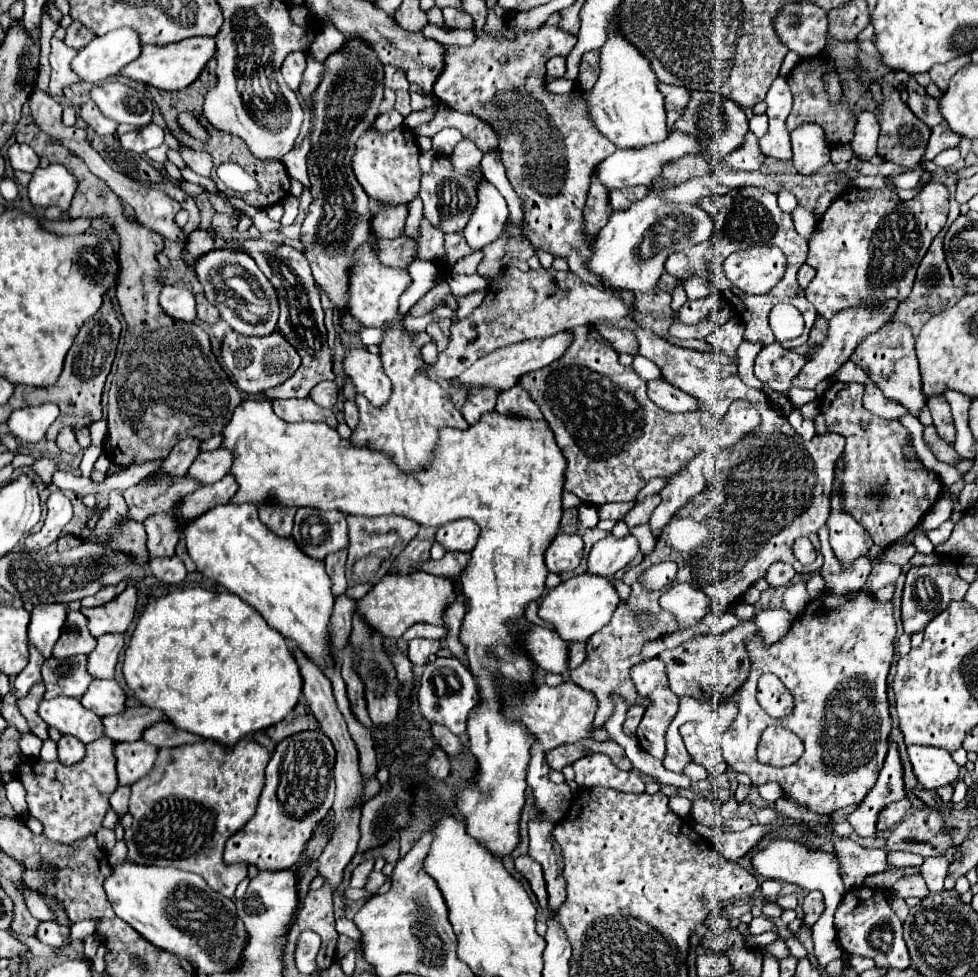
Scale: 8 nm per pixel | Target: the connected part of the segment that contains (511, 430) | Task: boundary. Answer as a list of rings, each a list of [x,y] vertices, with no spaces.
[[[266,398],[244,400],[232,420],[222,430],[222,448],[234,454],[230,474],[234,476],[238,490],[232,504],[252,502],[256,506],[268,500],[284,508],[318,508],[318,510],[340,510],[342,514],[362,514],[362,516],[384,516],[400,514],[416,520],[422,526],[436,528],[452,520],[472,518],[480,526],[478,544],[471,552],[470,566],[460,578],[462,594],[468,600],[460,640],[466,644],[466,654],[470,660],[470,670],[476,676],[480,706],[468,722],[468,748],[478,758],[480,774],[476,786],[458,788],[458,810],[462,812],[468,832],[478,838],[490,852],[498,858],[510,854],[518,842],[518,822],[520,812],[526,802],[526,766],[530,762],[530,746],[534,738],[518,722],[510,722],[502,716],[500,688],[494,680],[496,672],[526,684],[534,680],[534,662],[526,652],[512,640],[506,626],[508,620],[518,620],[528,624],[524,618],[524,608],[530,600],[538,600],[546,590],[544,580],[548,568],[544,564],[544,552],[558,534],[562,518],[562,490],[566,482],[566,458],[562,450],[554,444],[554,434],[544,420],[514,420],[514,416],[502,416],[498,412],[488,412],[478,420],[478,424],[468,430],[444,428],[440,432],[440,448],[436,452],[436,462],[418,474],[404,474],[398,466],[382,452],[372,452],[368,448],[354,448],[350,440],[342,440],[334,428],[324,422],[284,422],[272,410],[272,402]]]

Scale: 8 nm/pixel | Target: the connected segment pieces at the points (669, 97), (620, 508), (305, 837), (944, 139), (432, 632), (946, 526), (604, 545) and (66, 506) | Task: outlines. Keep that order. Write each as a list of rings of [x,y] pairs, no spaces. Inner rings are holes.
[[[658,84],[658,90],[666,98],[666,110],[682,110],[690,102],[690,90],[682,86],[670,86],[670,84]]]
[[[612,502],[612,504],[604,504],[598,508],[598,516],[600,520],[622,520],[622,516],[632,508],[634,504],[626,504],[626,502]]]
[[[316,730],[282,740],[266,766],[266,786],[260,794],[256,814],[226,842],[224,864],[248,862],[248,866],[272,872],[298,864],[306,842],[312,838],[314,824],[332,810],[334,756],[330,738]]]
[[[938,124],[936,128],[932,128],[932,136],[928,140],[928,146],[926,146],[926,152],[922,156],[922,162],[928,162],[928,160],[934,160],[940,152],[948,150],[948,148],[956,148],[960,142],[958,136],[954,136],[954,132],[950,132],[948,124]]]
[[[414,624],[404,632],[404,640],[410,642],[412,638],[428,638],[428,640],[442,640],[446,636],[446,630],[442,626],[432,626],[432,624]]]
[[[948,520],[936,530],[931,530],[927,533],[927,537],[931,540],[934,545],[943,543],[948,539],[954,529],[955,523],[952,520]]]
[[[612,534],[594,544],[588,554],[586,574],[612,578],[620,568],[628,566],[630,560],[638,554],[638,540],[630,534],[626,538],[614,538]]]
[[[61,490],[51,493],[46,501],[47,516],[38,534],[28,534],[24,544],[28,550],[42,550],[50,546],[62,534],[62,528],[72,520],[73,510],[70,500]]]

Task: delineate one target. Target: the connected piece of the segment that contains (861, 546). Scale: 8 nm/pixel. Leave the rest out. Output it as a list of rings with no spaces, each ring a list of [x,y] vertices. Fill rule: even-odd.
[[[838,460],[836,466],[836,480],[834,480],[834,492],[832,492],[832,512],[828,518],[828,528],[830,528],[830,544],[832,550],[836,554],[836,558],[842,562],[842,568],[848,568],[856,558],[866,556],[868,550],[872,548],[872,540],[868,536],[868,532],[848,514],[840,510],[840,496],[838,496],[838,474],[840,474],[840,466],[844,462]]]

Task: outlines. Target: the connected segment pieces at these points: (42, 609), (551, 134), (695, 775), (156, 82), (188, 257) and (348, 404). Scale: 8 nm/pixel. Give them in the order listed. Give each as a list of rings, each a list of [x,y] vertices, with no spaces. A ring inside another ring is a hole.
[[[38,604],[32,610],[28,624],[28,640],[46,658],[52,656],[52,648],[62,634],[62,624],[68,616],[68,604]]]
[[[542,26],[534,32],[516,34],[516,42],[508,42],[502,34],[486,34],[482,28],[474,28],[476,42],[468,48],[448,46],[444,56],[444,72],[438,76],[434,84],[434,96],[448,104],[450,108],[464,112],[464,114],[476,114],[478,118],[486,120],[500,136],[500,150],[502,150],[502,164],[506,166],[506,174],[518,196],[522,198],[524,208],[524,232],[534,244],[534,248],[546,250],[552,256],[564,256],[570,264],[570,272],[578,274],[582,280],[596,284],[602,292],[602,288],[590,272],[582,266],[584,260],[590,256],[590,244],[586,244],[584,238],[584,204],[590,188],[590,174],[598,162],[608,158],[616,146],[602,138],[594,124],[586,118],[586,104],[580,100],[582,92],[570,92],[564,96],[552,96],[544,90],[544,74],[546,74],[546,62],[554,56],[566,56],[576,46],[578,38],[562,28],[548,28]],[[492,36],[500,36],[502,42],[492,40]],[[508,56],[510,64],[500,64],[498,58]]]
[[[693,762],[689,763],[685,767],[683,773],[686,774],[693,782],[698,782],[707,778],[706,769],[702,765]]]
[[[196,36],[190,40],[180,40],[174,44],[146,44],[142,48],[142,54],[138,60],[130,62],[126,68],[122,68],[120,76],[132,80],[132,82],[140,82],[140,84],[148,84],[160,90],[170,90],[170,92],[178,92],[184,90],[186,86],[190,86],[198,74],[202,72],[202,68],[208,64],[208,60],[216,54],[216,44],[214,38],[210,36]]]
[[[196,228],[196,230],[192,230],[188,234],[188,244],[182,250],[182,260],[184,260],[186,266],[190,266],[190,264],[194,264],[200,256],[204,256],[210,250],[214,250],[214,238],[212,238],[210,230]]]
[[[354,400],[344,402],[344,416],[346,416],[346,424],[350,426],[350,430],[354,430],[358,426],[358,406],[354,404]]]

